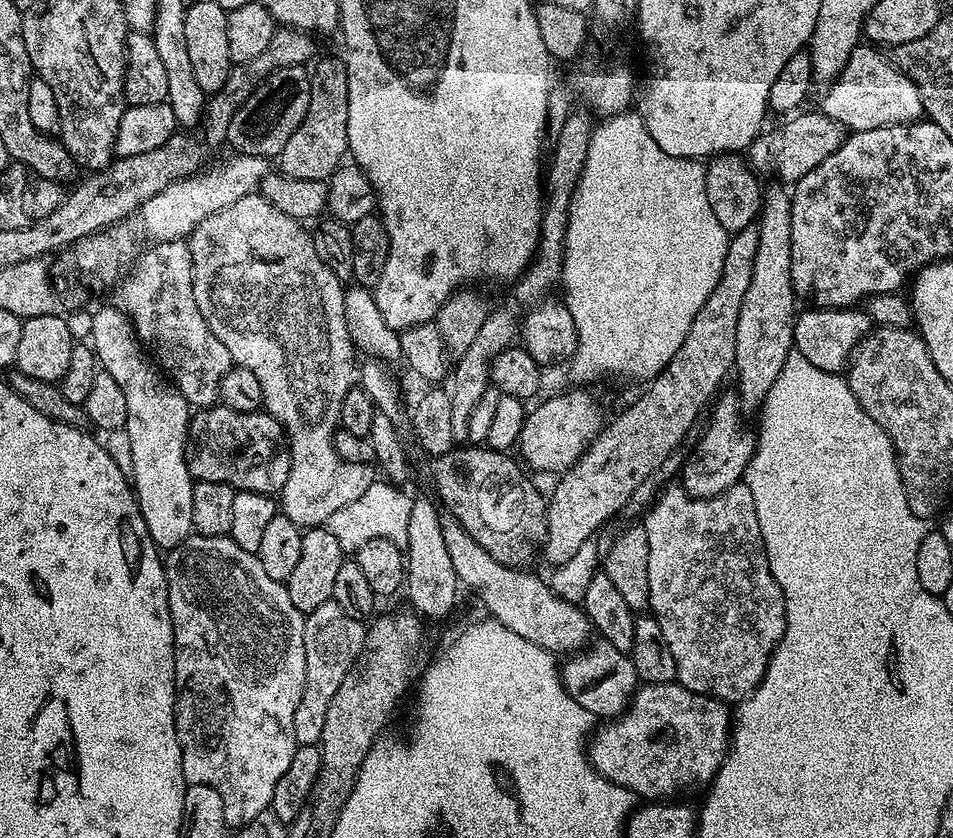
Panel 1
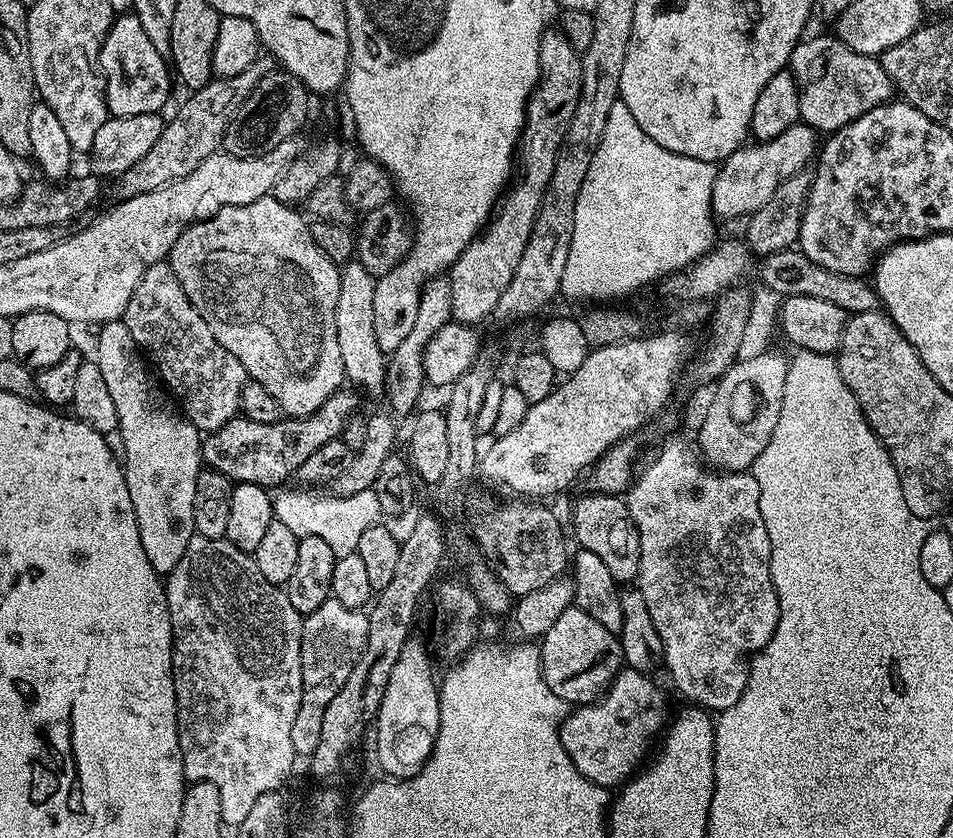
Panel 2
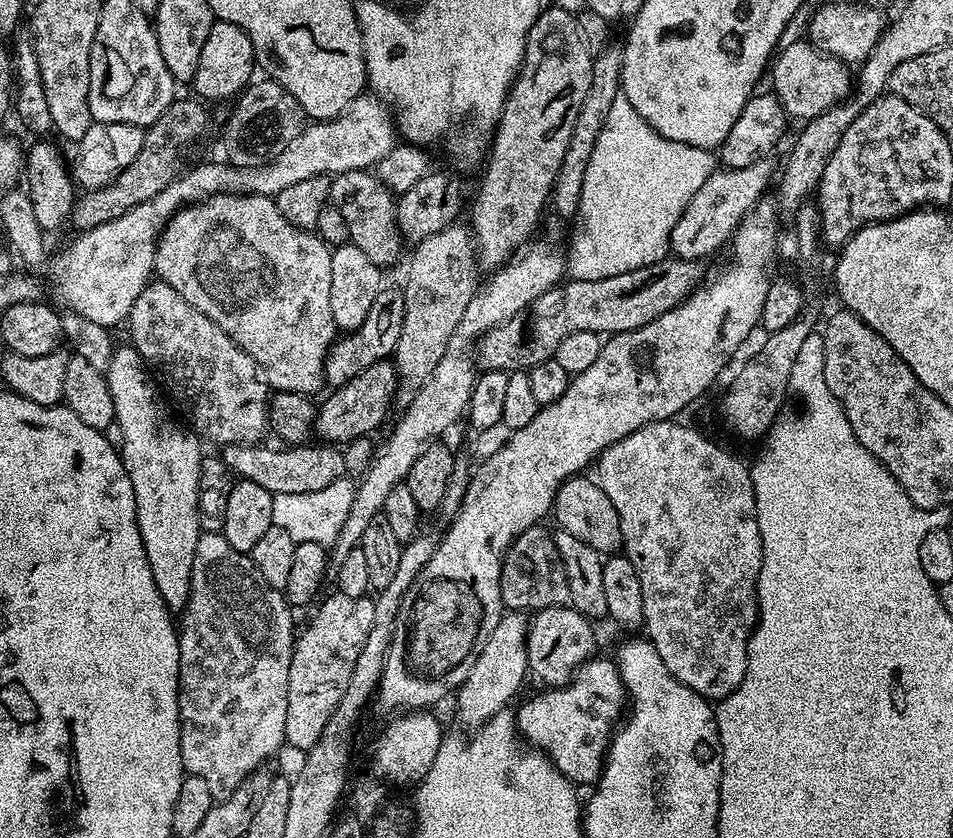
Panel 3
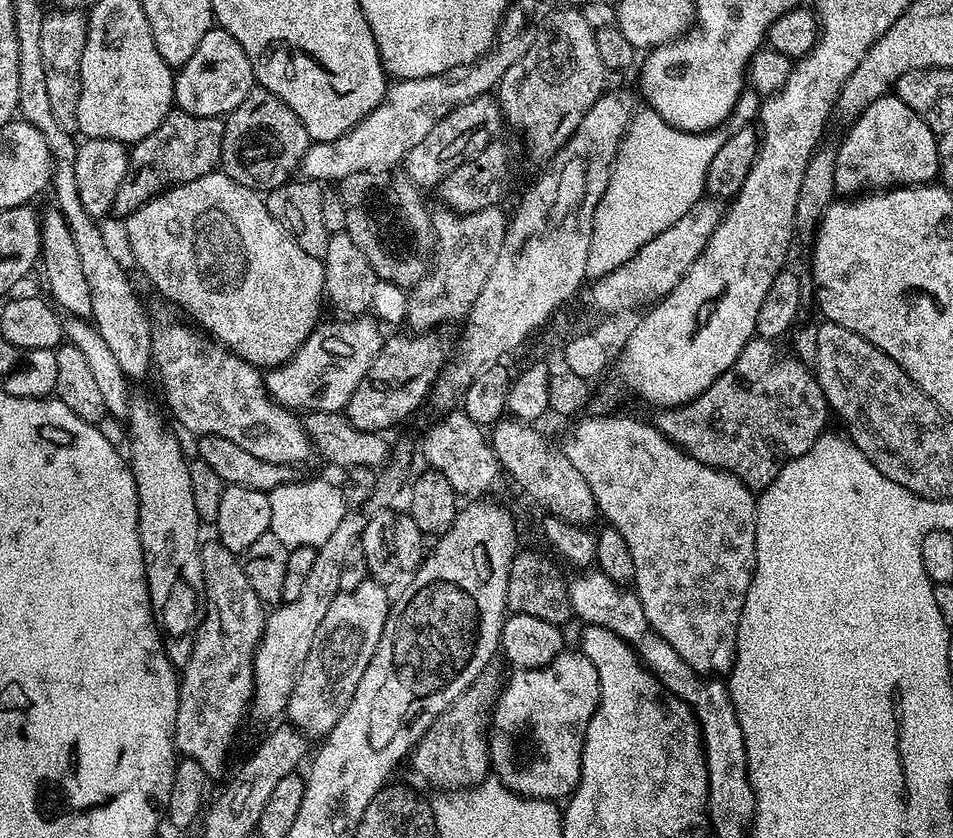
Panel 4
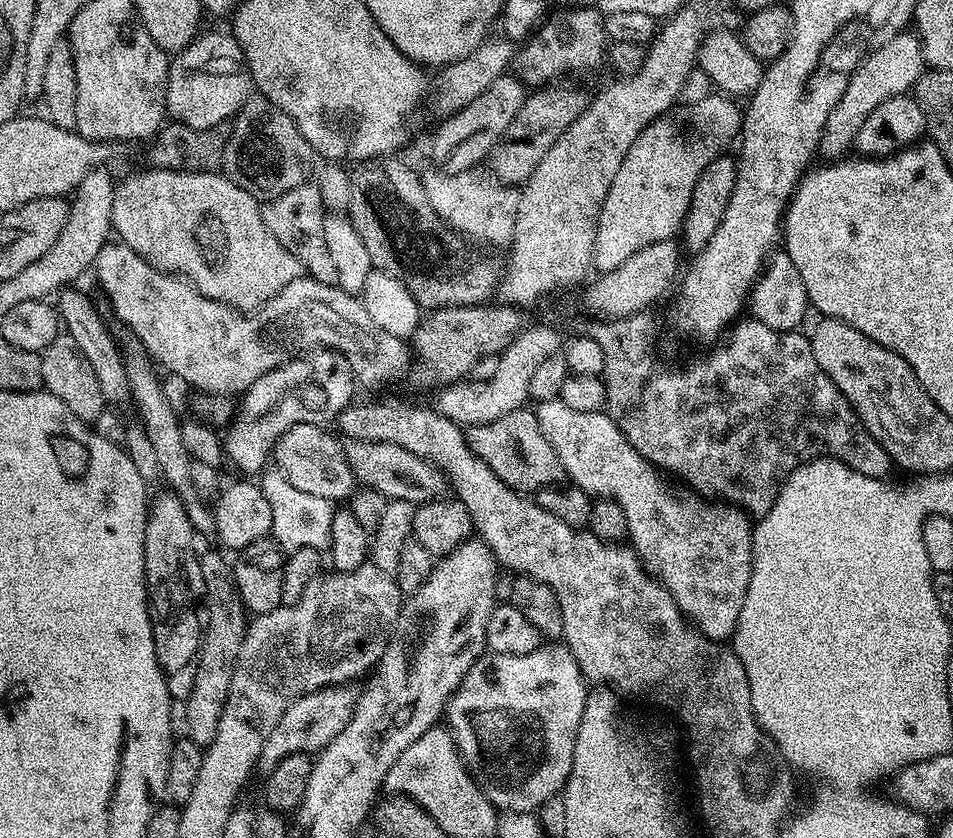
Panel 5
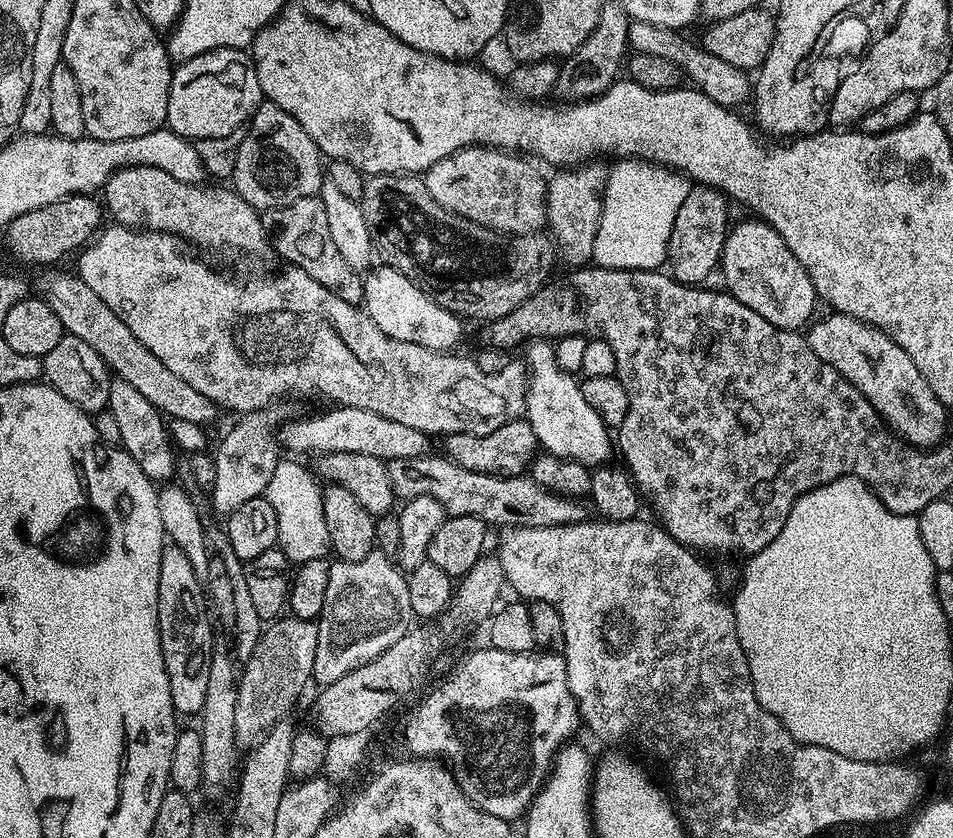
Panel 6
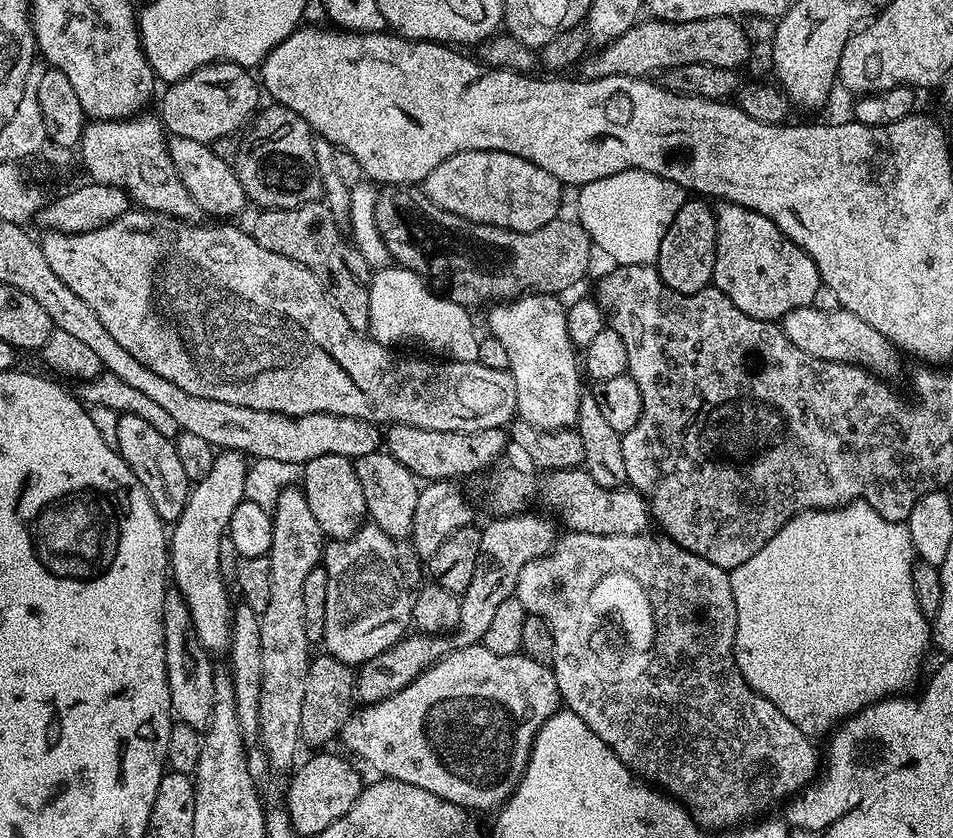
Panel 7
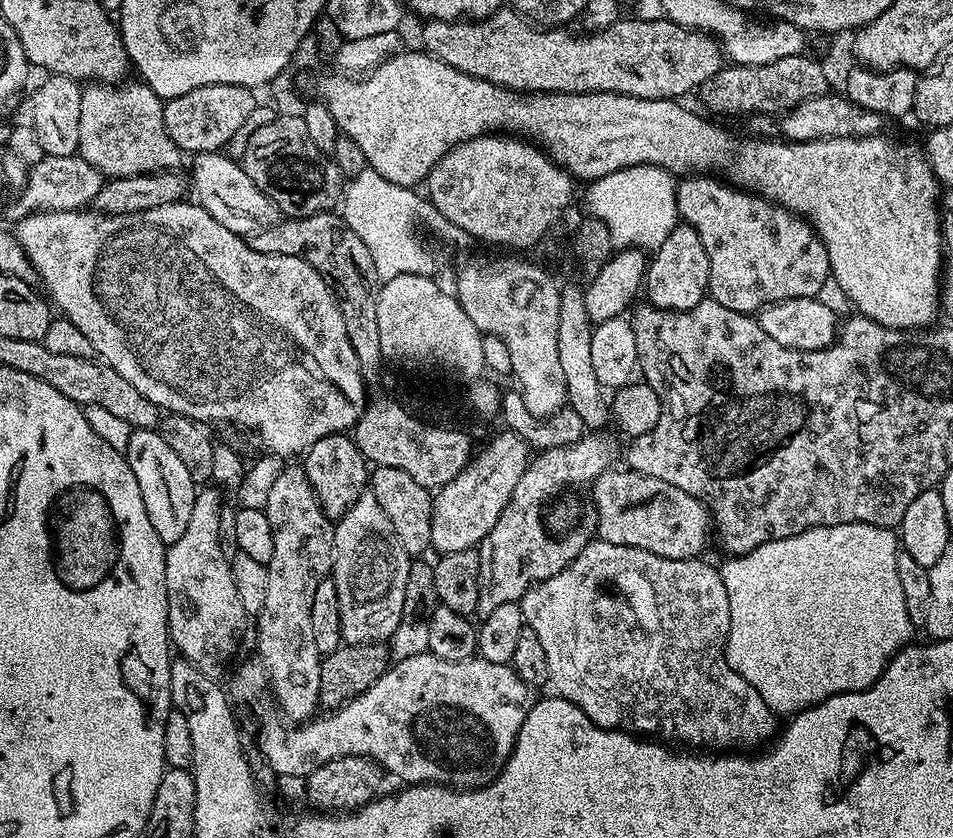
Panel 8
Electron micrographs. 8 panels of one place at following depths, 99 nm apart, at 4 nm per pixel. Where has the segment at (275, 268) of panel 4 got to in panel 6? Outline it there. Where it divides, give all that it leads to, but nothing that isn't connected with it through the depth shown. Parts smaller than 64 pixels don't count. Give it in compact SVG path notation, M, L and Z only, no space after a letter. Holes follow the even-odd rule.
M133 166L119 168L102 189L102 204L113 216L117 225L150 232L163 232L177 236L182 242L193 240L196 244L229 244L232 248L241 248L244 252L260 252L266 248L264 227L257 209L251 208L231 187L208 188L199 184L178 182L178 178L170 178L166 170L158 170L154 166Z

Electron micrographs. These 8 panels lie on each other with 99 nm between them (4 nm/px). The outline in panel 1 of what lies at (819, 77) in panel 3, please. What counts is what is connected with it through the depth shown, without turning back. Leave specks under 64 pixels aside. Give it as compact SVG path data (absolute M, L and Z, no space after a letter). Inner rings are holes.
M858 46L848 56L842 71L827 85L819 111L834 118L849 133L875 128L888 128L891 124L910 124L925 115L924 102L918 86L901 68L897 68L879 47Z

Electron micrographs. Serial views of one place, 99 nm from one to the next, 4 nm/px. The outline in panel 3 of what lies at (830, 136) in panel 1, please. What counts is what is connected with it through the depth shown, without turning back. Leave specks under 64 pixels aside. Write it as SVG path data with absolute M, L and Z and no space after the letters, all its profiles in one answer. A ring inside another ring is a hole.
M764 159L742 169L721 167L712 172L706 182L694 194L684 213L672 231L670 252L673 257L682 260L703 261L704 256L716 252L727 245L736 232L736 227L744 221L747 212L752 211L761 200L765 199L768 183L773 183L772 160Z

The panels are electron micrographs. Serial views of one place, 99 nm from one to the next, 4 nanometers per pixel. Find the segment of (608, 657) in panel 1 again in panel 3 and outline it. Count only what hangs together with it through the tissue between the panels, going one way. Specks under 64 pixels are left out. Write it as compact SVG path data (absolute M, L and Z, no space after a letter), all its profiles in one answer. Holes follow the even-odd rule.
M571 606L544 608L528 621L528 670L548 688L563 688L575 671L597 655L593 621Z

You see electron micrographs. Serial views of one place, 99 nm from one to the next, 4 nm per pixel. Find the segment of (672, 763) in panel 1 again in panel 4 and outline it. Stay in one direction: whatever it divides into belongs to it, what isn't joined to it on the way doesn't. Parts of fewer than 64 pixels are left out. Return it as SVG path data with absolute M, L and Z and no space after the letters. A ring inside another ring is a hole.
M565 650L545 668L521 668L511 674L490 713L486 735L491 771L518 796L563 801L580 782L586 726L600 701L598 670L583 652Z

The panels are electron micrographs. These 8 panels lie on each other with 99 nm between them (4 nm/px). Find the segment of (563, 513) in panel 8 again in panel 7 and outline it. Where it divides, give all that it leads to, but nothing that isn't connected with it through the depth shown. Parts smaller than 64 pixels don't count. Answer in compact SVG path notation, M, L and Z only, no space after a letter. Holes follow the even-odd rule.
M535 511L519 512L517 516L501 516L492 518L488 525L483 525L478 550L478 566L474 566L474 578L470 578L470 586L460 596L460 621L455 632L448 634L413 634L405 635L393 648L387 648L382 654L370 658L359 665L356 677L358 696L365 705L376 704L380 700L398 694L414 678L418 678L432 664L437 664L453 650L465 648L483 641L490 621L494 619L494 610L506 602L506 598L514 595L518 574L522 574L522 566L526 562L536 560L539 556L547 556L558 539L557 525L547 520L549 517L535 516Z

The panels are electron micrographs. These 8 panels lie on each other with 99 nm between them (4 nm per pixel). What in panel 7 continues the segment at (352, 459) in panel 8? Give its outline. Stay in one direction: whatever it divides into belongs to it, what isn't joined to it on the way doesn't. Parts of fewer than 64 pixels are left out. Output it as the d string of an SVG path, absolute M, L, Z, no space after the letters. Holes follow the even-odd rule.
M322 454L322 458L309 460L302 468L304 497L314 513L314 519L328 540L345 540L353 536L366 522L368 507L362 482L355 463L342 454Z

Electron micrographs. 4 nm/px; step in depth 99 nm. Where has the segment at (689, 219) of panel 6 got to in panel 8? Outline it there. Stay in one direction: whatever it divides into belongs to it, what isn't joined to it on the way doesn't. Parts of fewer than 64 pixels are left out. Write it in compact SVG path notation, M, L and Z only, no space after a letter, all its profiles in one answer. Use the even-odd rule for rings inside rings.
M683 222L662 245L654 250L645 271L644 294L656 308L674 309L676 312L692 309L707 295L709 284L709 256L697 231Z

